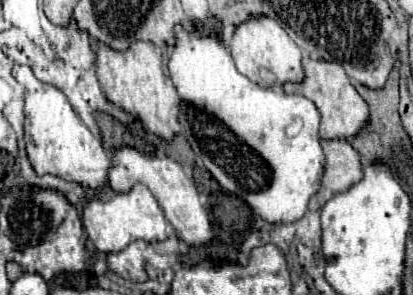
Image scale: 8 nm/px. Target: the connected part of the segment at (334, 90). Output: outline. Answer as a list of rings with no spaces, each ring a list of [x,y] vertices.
[[[304,58],[302,66],[306,74],[304,80],[298,84],[286,82],[284,90],[288,94],[302,94],[316,104],[316,108],[320,110],[320,138],[332,140],[332,138],[348,138],[358,134],[368,120],[368,104],[356,92],[344,68],[338,62],[324,62],[312,58]]]

